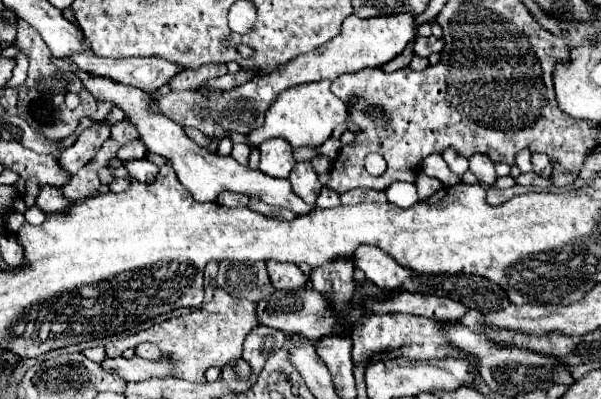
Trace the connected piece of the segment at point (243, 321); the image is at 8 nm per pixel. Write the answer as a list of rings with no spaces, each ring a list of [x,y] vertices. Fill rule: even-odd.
[[[216,289],[212,301],[202,305],[200,309],[168,317],[162,323],[156,323],[154,327],[136,333],[132,337],[132,347],[146,341],[156,343],[166,357],[174,359],[176,379],[184,379],[190,383],[206,383],[206,371],[210,367],[224,369],[226,365],[232,365],[232,361],[238,361],[242,357],[242,343],[248,337],[248,333],[258,325],[254,301],[236,299],[228,295],[224,289]]]

